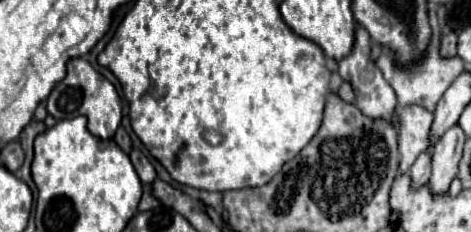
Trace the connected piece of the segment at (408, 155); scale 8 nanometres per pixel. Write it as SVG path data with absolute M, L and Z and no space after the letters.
M419 105L399 109L399 171L405 173L415 163L417 155L431 145L429 133L433 125L433 113Z

